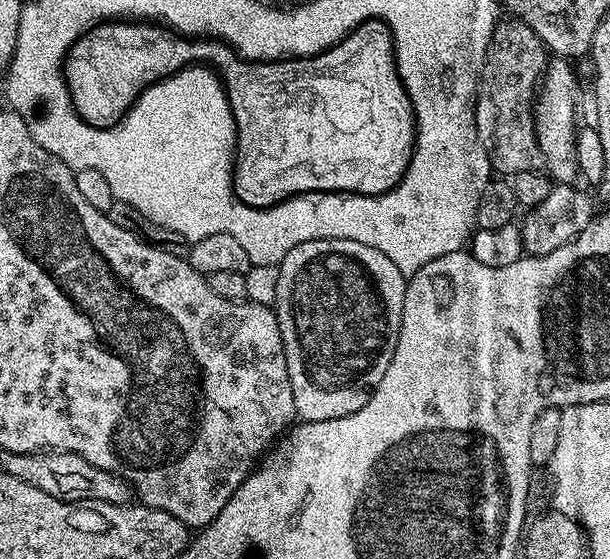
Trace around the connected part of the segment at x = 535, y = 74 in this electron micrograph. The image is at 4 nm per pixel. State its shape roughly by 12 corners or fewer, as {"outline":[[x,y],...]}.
{"outline":[[511,16],[491,33],[475,123],[492,171],[546,171],[535,99],[549,51]]}

